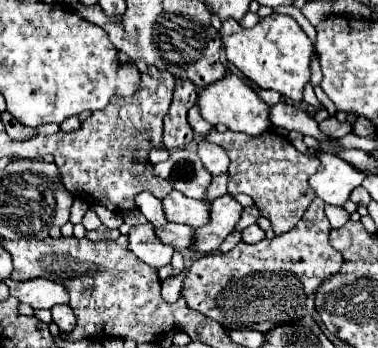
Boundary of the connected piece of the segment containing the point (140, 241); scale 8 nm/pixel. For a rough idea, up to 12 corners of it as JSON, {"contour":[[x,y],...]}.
{"contour":[[153,225],[129,231],[129,249],[147,265],[171,263],[169,245],[159,245]]}

